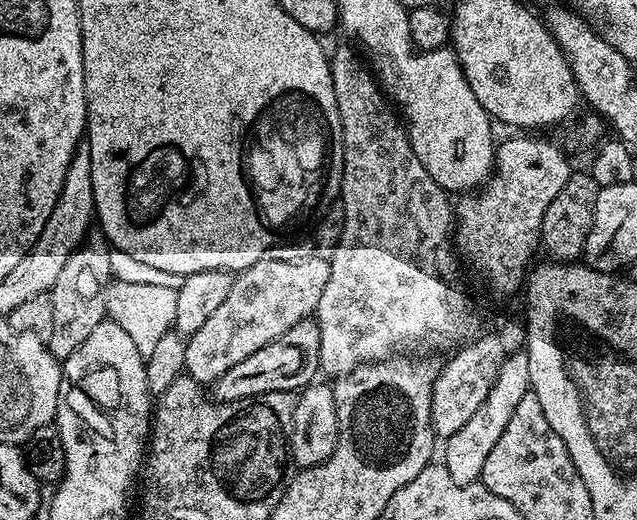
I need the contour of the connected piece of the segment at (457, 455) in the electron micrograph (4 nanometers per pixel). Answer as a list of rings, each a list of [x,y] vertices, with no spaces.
[[[525,355],[509,356],[498,371],[498,377],[488,398],[484,398],[484,406],[480,406],[480,410],[476,410],[476,414],[472,414],[472,418],[468,418],[468,422],[460,426],[460,430],[456,430],[456,434],[452,434],[445,441],[444,463],[448,474],[452,474],[452,482],[456,482],[456,486],[468,486],[481,481],[484,461],[488,458],[488,454],[492,454],[496,442],[500,442],[500,434],[504,434],[520,398],[524,398],[524,394],[528,391],[531,391],[531,387]]]

